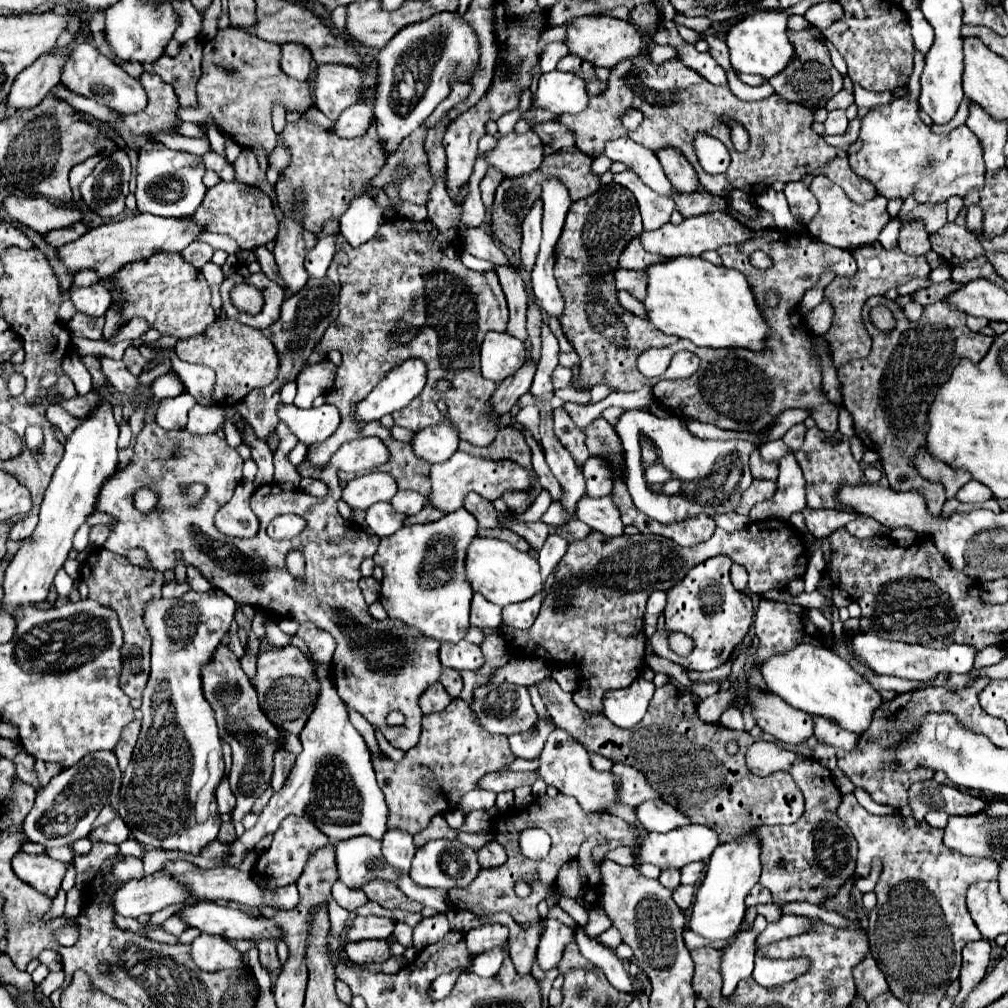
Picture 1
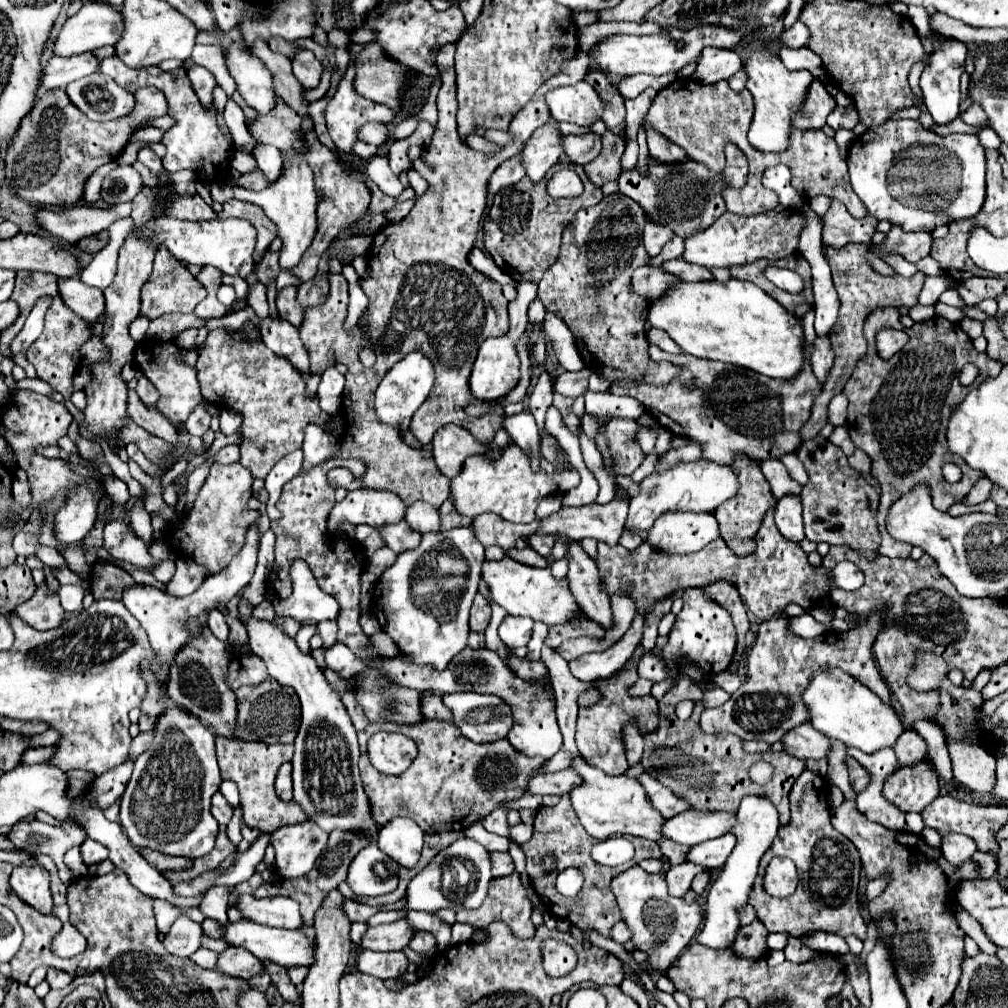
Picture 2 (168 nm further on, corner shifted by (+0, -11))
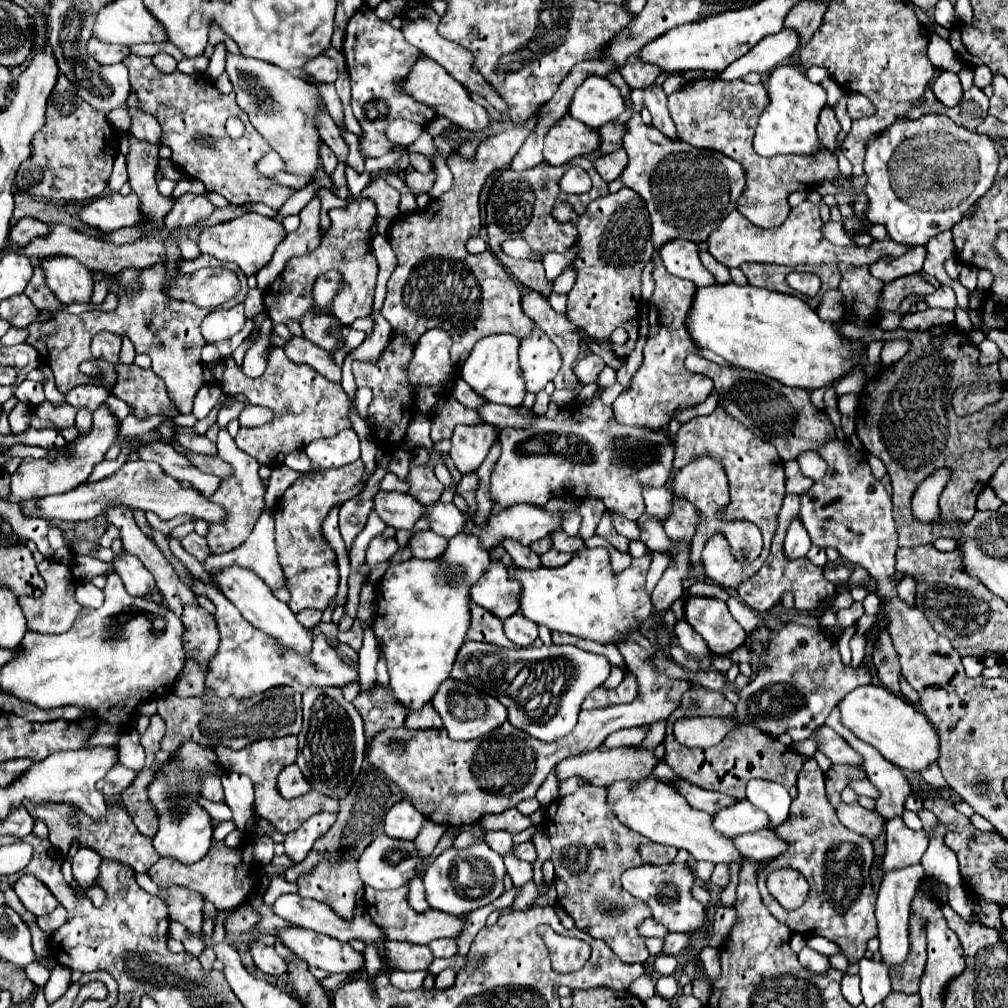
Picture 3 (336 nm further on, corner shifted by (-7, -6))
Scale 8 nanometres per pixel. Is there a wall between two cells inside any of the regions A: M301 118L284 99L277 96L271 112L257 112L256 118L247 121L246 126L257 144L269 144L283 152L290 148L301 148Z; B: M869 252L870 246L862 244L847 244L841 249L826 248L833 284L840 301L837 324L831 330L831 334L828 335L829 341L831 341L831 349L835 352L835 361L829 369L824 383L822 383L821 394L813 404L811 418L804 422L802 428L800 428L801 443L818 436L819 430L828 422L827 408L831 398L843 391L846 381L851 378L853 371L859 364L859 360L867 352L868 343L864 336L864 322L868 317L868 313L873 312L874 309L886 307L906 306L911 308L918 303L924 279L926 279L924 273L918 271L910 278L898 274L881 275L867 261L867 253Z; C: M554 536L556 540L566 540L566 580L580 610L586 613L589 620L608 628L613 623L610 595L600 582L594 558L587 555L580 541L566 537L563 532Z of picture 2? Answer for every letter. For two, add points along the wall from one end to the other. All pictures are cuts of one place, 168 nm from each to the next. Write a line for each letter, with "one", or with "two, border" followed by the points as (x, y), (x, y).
A: one
B: one
C: one

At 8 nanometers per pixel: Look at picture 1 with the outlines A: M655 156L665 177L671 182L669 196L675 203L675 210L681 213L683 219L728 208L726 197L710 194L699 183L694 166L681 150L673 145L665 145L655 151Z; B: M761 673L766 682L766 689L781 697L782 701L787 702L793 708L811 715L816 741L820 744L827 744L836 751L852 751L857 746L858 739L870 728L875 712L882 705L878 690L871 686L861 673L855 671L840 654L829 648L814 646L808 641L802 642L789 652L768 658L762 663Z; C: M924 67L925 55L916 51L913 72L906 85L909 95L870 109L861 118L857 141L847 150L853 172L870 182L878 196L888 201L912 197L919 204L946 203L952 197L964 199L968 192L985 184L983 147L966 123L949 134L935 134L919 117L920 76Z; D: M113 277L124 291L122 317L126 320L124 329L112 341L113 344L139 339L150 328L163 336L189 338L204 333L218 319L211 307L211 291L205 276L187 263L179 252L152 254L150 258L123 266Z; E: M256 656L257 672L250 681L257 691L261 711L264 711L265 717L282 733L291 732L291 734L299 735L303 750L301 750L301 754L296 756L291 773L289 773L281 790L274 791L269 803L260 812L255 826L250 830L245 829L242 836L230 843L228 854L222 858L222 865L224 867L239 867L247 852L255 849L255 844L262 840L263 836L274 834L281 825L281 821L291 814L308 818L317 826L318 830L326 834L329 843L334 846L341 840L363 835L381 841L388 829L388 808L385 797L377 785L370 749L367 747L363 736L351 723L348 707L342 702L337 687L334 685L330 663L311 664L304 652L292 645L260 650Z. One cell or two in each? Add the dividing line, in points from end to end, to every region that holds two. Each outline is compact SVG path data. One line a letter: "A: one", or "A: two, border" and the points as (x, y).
A: two, border (698, 182), (694, 189), (687, 192), (677, 187), (672, 187)
B: two, border (813, 717), (826, 717), (840, 727), (852, 731), (859, 737)
C: one
D: two, border (126, 321), (130, 317), (138, 315), (151, 327)
E: two, border (315, 664), (312, 673), (318, 686), (318, 693), (307, 720), (298, 734)

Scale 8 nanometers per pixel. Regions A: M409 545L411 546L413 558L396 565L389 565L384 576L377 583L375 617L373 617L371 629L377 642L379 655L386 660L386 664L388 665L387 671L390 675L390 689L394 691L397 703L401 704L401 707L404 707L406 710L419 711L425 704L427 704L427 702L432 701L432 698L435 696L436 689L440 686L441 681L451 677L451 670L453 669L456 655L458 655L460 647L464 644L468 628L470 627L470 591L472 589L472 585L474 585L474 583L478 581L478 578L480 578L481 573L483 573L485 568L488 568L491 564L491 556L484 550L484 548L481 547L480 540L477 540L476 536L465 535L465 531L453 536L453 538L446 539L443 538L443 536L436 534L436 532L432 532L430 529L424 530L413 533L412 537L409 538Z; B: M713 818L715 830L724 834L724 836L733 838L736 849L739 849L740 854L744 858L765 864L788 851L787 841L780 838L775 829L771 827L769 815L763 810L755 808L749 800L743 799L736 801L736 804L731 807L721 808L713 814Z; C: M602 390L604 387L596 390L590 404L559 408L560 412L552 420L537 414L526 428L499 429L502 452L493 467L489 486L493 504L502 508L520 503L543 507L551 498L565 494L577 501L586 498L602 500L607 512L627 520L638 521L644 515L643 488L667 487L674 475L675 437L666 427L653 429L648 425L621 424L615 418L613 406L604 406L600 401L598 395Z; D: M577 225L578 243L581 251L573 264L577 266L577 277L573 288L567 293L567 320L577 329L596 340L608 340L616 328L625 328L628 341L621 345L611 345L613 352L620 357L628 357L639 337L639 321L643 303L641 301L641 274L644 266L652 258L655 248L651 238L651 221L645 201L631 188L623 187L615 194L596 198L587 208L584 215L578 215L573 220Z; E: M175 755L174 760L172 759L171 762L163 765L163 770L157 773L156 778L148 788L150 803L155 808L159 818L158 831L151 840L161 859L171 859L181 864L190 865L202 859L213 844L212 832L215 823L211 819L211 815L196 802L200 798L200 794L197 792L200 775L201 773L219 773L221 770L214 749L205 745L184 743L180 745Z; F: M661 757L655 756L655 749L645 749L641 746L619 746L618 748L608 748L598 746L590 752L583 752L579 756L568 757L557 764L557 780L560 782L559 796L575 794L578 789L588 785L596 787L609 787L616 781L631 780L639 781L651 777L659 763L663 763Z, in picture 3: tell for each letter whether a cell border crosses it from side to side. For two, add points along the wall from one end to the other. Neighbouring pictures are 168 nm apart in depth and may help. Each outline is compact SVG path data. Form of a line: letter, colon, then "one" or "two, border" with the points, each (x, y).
A: two, border (449, 539), (447, 547), (438, 558), (420, 559), (415, 556), (413, 557)
B: two, border (771, 828), (740, 833), (733, 838)
C: one
D: one
E: one
F: two, border (560, 781), (570, 776), (580, 776), (589, 784)

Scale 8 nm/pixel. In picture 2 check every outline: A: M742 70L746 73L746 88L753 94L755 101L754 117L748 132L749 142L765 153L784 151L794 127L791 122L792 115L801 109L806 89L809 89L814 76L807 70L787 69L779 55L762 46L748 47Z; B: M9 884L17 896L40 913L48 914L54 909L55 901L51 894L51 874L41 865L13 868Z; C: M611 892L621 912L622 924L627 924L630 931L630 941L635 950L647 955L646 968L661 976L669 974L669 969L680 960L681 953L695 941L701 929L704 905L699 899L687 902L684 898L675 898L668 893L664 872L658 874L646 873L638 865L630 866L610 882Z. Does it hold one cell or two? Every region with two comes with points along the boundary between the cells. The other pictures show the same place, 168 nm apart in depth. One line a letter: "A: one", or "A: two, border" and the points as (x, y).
A: one
B: one
C: one

